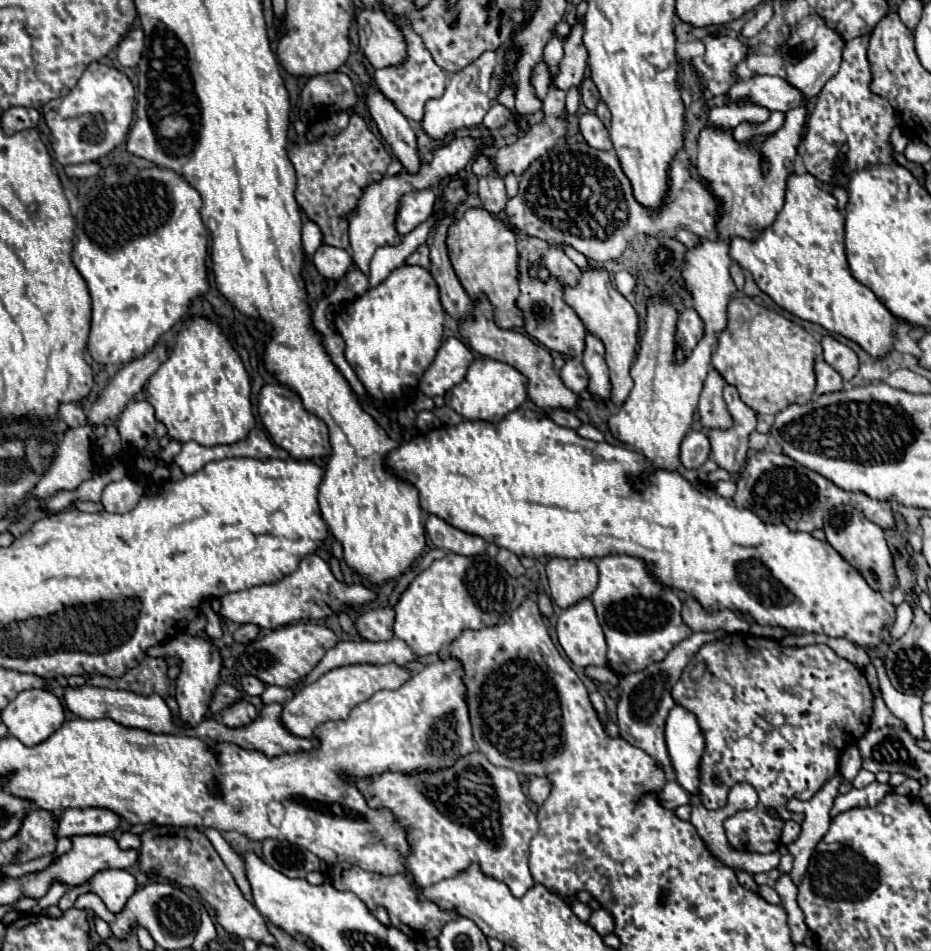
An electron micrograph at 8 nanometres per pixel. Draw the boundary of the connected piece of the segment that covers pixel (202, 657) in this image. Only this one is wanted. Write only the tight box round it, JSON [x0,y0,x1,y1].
[146,634,222,726]

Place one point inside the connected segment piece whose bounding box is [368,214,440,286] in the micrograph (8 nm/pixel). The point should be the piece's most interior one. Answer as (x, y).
(387, 258)

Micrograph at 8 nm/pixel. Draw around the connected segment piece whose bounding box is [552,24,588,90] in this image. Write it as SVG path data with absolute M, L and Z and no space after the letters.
M574 24L564 44L564 58L558 64L558 72L552 78L552 86L558 90L570 90L574 86L580 86L582 82L588 60L586 46L582 42L582 32L582 24Z

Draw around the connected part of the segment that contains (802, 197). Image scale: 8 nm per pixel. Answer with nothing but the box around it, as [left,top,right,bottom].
[730,174,902,360]

